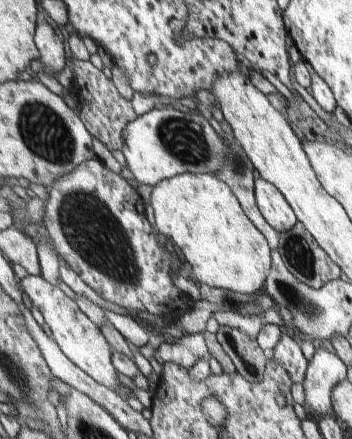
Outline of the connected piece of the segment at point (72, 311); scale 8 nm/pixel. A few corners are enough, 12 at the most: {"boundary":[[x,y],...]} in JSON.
{"boundary":[[19,280],[59,349],[116,391],[112,348],[60,287]]}

